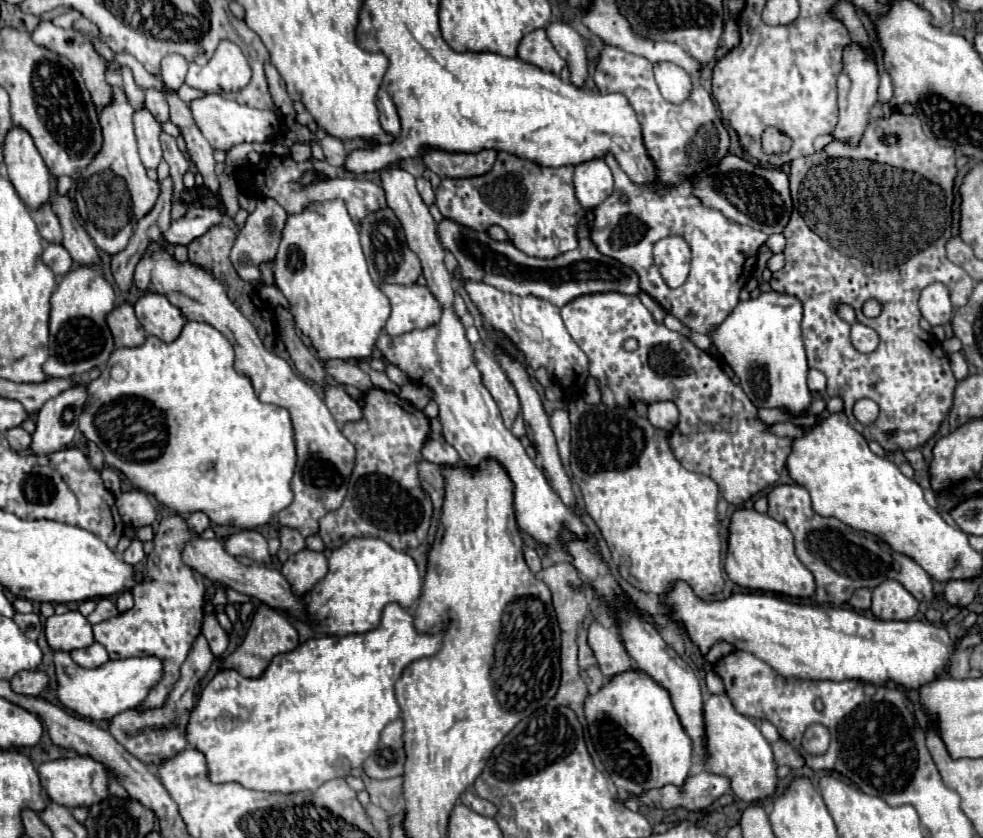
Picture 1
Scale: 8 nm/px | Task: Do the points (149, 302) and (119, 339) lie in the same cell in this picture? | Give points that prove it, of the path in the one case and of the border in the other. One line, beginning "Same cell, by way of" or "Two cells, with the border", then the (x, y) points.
Two cells, with the border (133, 304), (136, 317), (138, 318), (140, 325), (142, 325), (142, 327), (144, 328), (144, 331), (146, 331), (147, 336)

